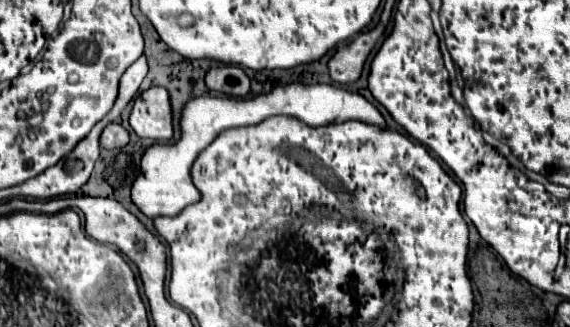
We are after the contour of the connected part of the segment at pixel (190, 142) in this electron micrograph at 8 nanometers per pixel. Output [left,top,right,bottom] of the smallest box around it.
[131,85,385,217]

